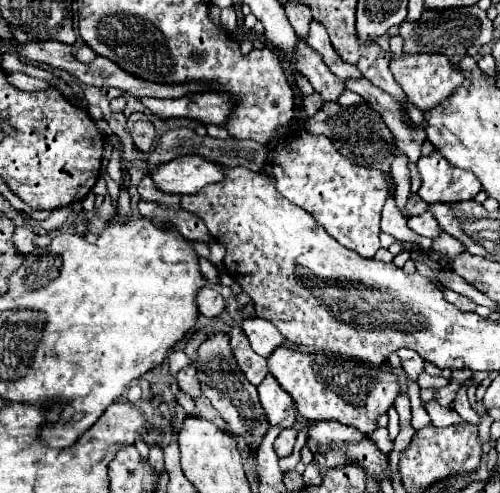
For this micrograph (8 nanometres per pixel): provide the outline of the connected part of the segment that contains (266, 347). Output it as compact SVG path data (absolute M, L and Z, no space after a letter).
M246 318L242 322L242 330L250 338L252 350L256 354L264 356L264 358L268 358L274 348L278 348L278 346L284 344L284 338L280 336L280 332L276 330L276 326L270 320Z

